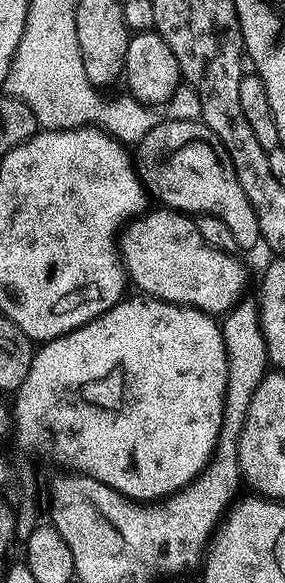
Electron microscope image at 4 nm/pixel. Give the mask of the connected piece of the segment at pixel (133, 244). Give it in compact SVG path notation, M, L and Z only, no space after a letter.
M171 209L149 210L143 217L137 217L123 230L120 243L124 269L129 280L141 287L145 296L164 299L168 303L178 303L182 307L196 307L213 317L223 316L241 302L244 282L248 275L235 258L235 254L212 247L196 228L195 222L187 214Z

